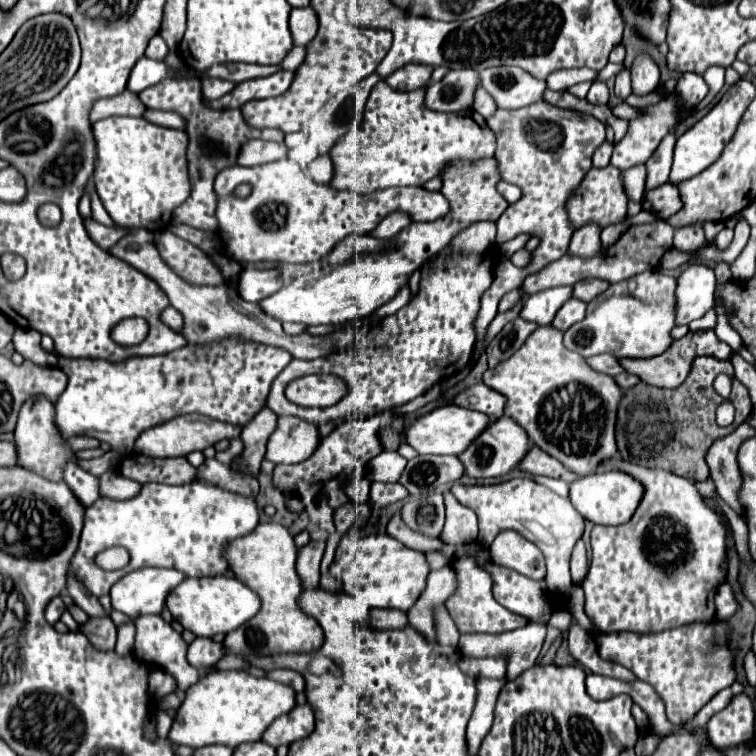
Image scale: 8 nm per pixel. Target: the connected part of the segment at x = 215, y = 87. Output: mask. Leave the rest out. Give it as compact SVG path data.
M202 78L202 92L206 96L206 100L216 100L224 94L228 94L236 84L228 82L228 80L220 80L220 78Z

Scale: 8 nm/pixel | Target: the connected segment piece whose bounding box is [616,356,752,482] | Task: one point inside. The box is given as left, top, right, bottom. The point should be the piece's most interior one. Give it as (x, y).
(670, 429)

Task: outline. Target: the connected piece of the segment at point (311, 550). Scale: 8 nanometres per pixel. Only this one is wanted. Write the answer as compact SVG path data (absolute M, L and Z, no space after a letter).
M312 540L298 552L298 574L306 580L308 588L318 588L320 580L320 560L324 556L326 542Z

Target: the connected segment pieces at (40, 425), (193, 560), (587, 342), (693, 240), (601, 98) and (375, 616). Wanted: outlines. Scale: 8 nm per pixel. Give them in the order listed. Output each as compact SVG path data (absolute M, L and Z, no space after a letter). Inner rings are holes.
M32 396L22 404L18 424L14 430L14 442L18 448L18 466L34 470L40 476L50 480L62 478L62 468L72 454L62 444L62 438L58 436L58 430L54 428L54 404L46 400L46 396Z
M196 480L182 486L170 486L170 484L144 484L138 496L130 500L112 500L112 498L98 498L84 516L84 528L80 538L78 549L71 560L72 576L82 582L94 596L104 596L110 592L112 584L118 582L128 572L134 572L138 568L146 566L162 566L162 568L176 568L184 572L186 576L220 576L228 572L228 560L226 560L226 546L240 538L250 534L260 522L260 510L254 496L242 496L230 490L220 488L218 484L210 484L206 480ZM110 546L124 546L130 554L130 562L122 570L102 570L96 564L96 554Z
M658 270L642 272L634 278L622 280L618 284L610 284L606 292L602 292L598 298L594 298L588 304L588 314L580 324L570 326L564 332L564 346L568 350L578 352L584 358L596 356L596 354L612 354L616 358L652 358L660 352L666 352L674 344L672 328L674 324L674 290L676 290L676 278L662 274Z
M700 224L678 228L676 234L674 234L674 248L682 250L682 252L698 250L700 246L704 246L704 242L706 242L706 238L704 238L704 232L702 232Z
M594 82L588 96L586 96L586 100L590 104L608 104L608 98L610 98L610 92L604 82Z
M372 610L368 616L368 624L378 630L390 630L390 628L404 628L408 620L406 614L400 610Z

